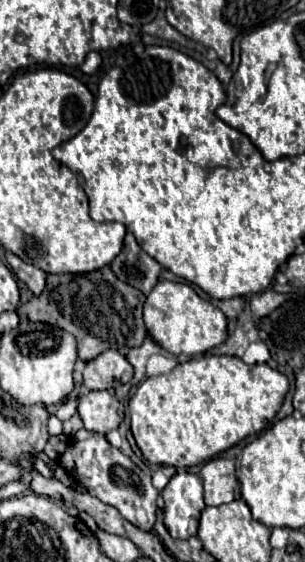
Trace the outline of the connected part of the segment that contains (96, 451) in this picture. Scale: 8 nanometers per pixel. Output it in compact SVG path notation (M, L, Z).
M91 434L83 442L69 440L59 462L63 464L63 468L71 474L71 478L75 482L81 482L83 486L87 486L91 496L95 496L101 502L117 508L119 514L125 520L129 520L133 526L137 526L139 530L143 530L143 532L153 530L155 512L157 512L155 502L157 502L159 492L151 484L151 476L147 476L127 456L123 456L121 450L113 448L103 434Z

